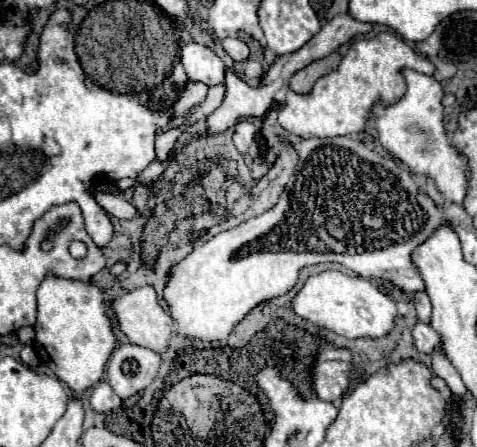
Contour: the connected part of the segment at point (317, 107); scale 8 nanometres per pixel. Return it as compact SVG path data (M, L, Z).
M381 33L375 39L353 41L341 65L333 73L318 79L309 93L299 95L287 89L287 99L285 107L279 113L279 123L291 135L299 137L337 137L361 133L375 99L395 103L405 93L405 81L399 73L403 67L411 67L419 73L433 75L435 67L429 63L429 59L409 49L411 47L393 33Z

